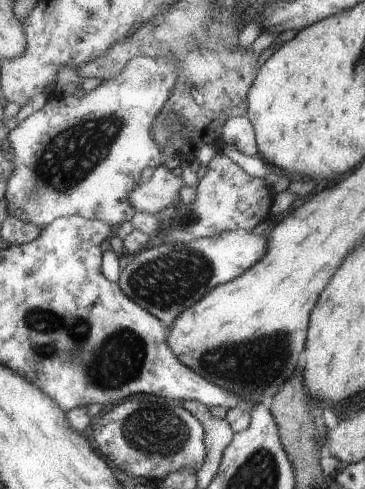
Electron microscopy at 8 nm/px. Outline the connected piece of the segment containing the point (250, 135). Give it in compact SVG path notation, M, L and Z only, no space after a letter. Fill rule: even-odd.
M249 115L229 118L223 126L219 143L233 145L241 154L260 157L255 127Z

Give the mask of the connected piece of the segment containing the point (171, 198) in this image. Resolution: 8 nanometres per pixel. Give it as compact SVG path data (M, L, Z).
M165 163L154 169L148 180L143 180L131 192L131 206L139 212L157 214L170 206L180 204L179 190L185 187L179 173L173 173Z

